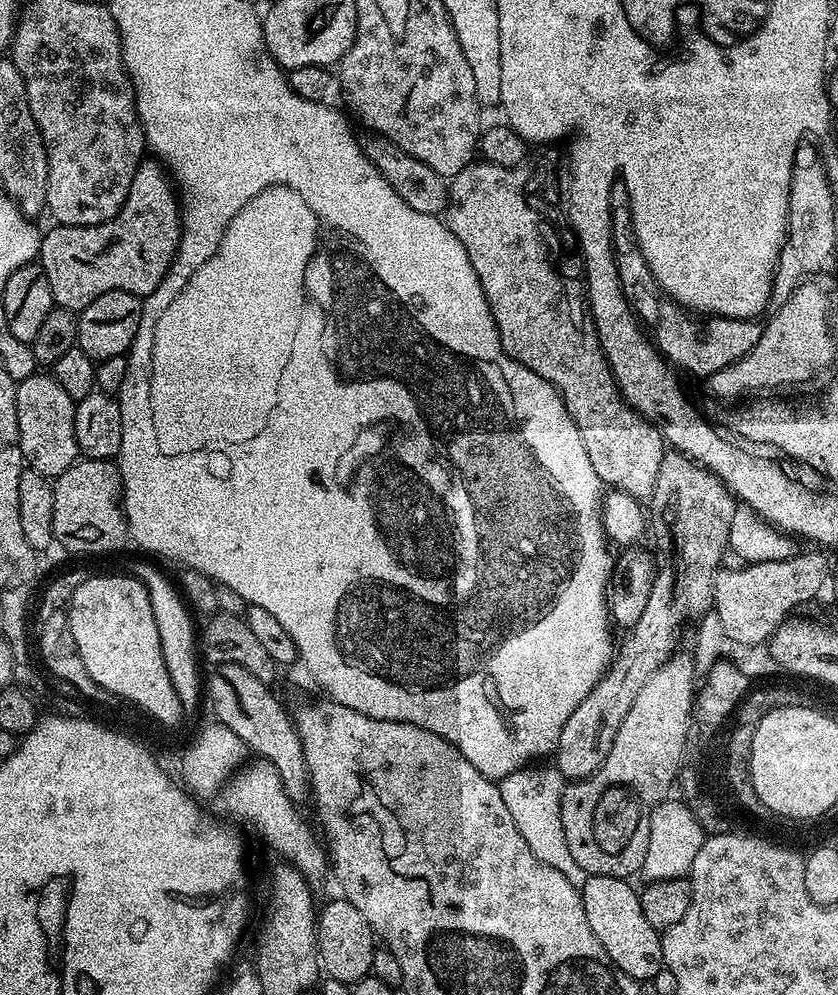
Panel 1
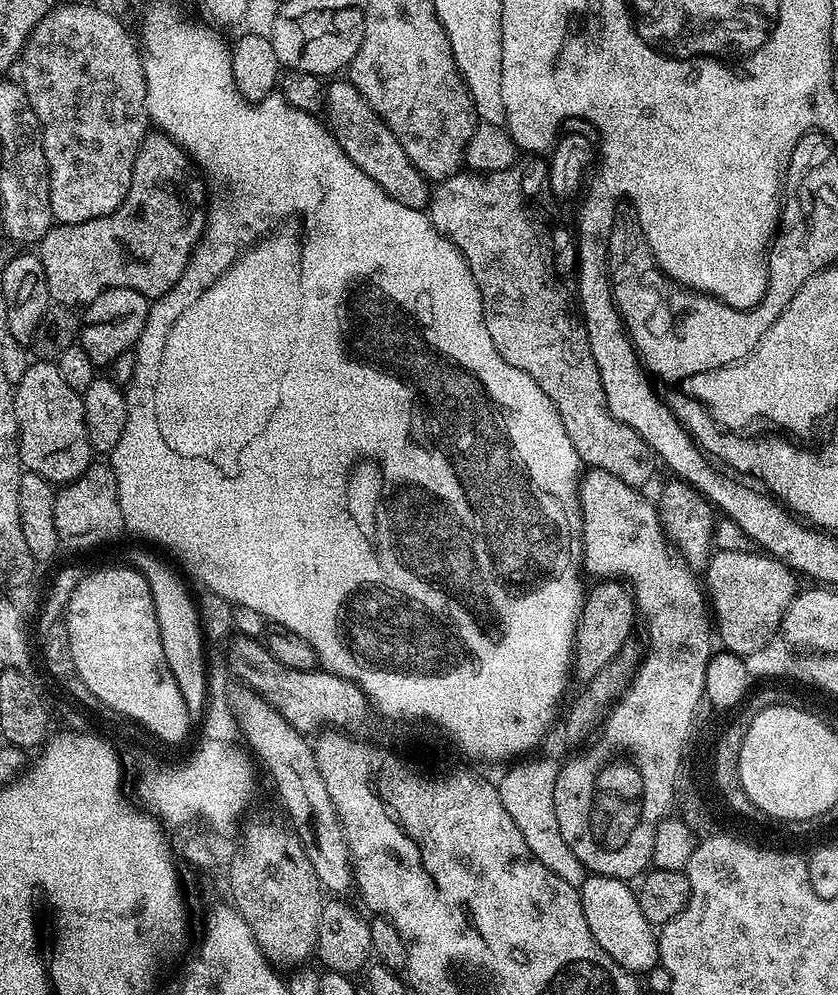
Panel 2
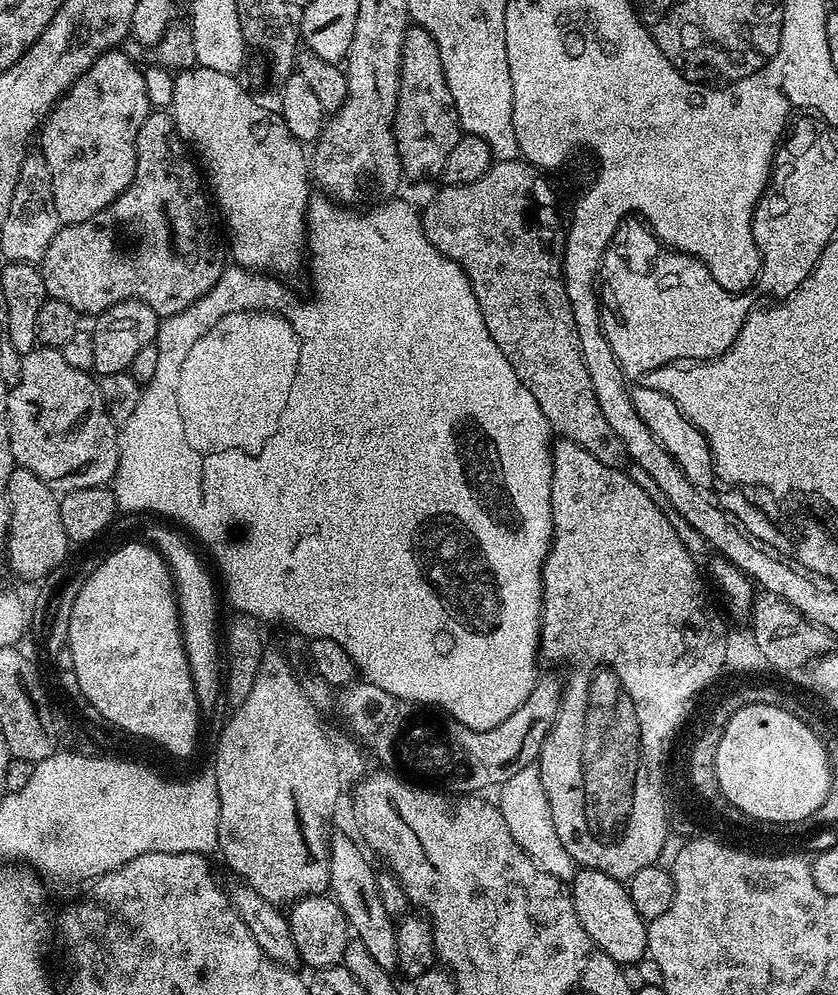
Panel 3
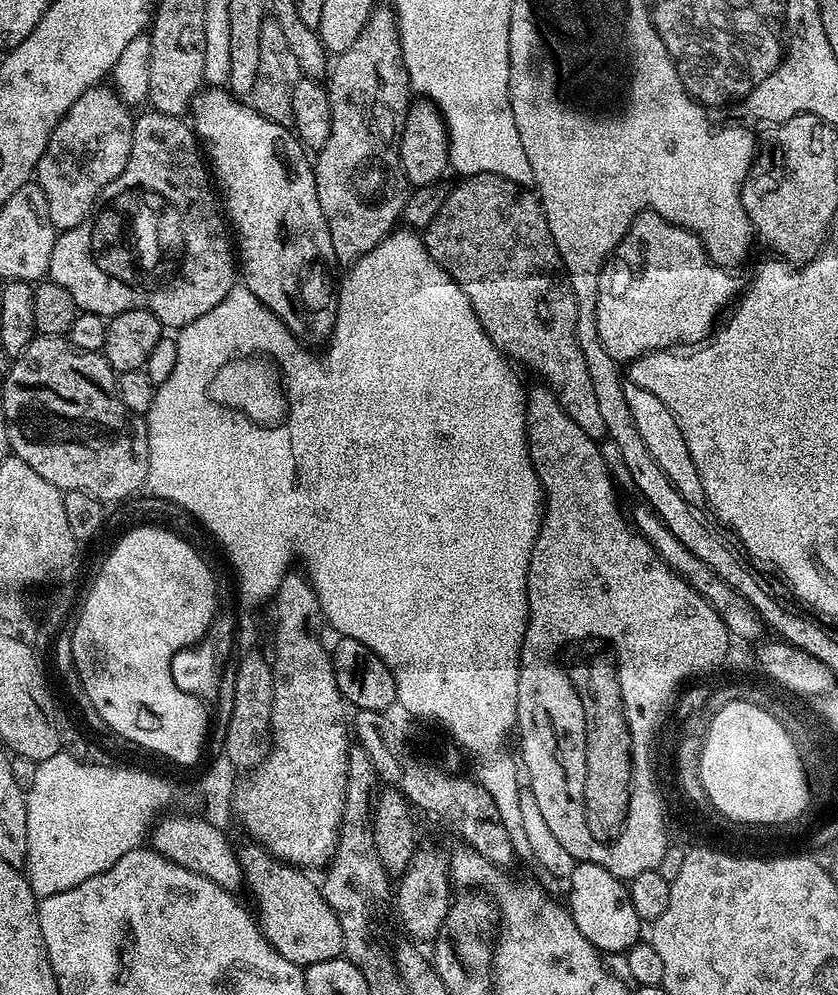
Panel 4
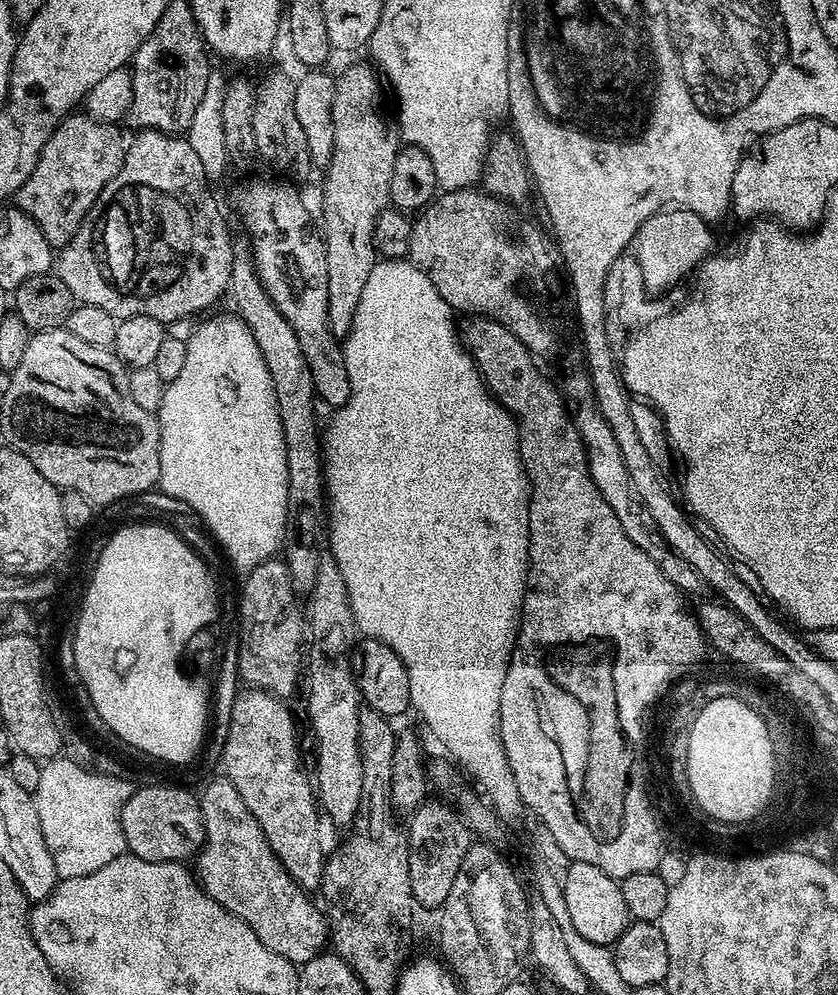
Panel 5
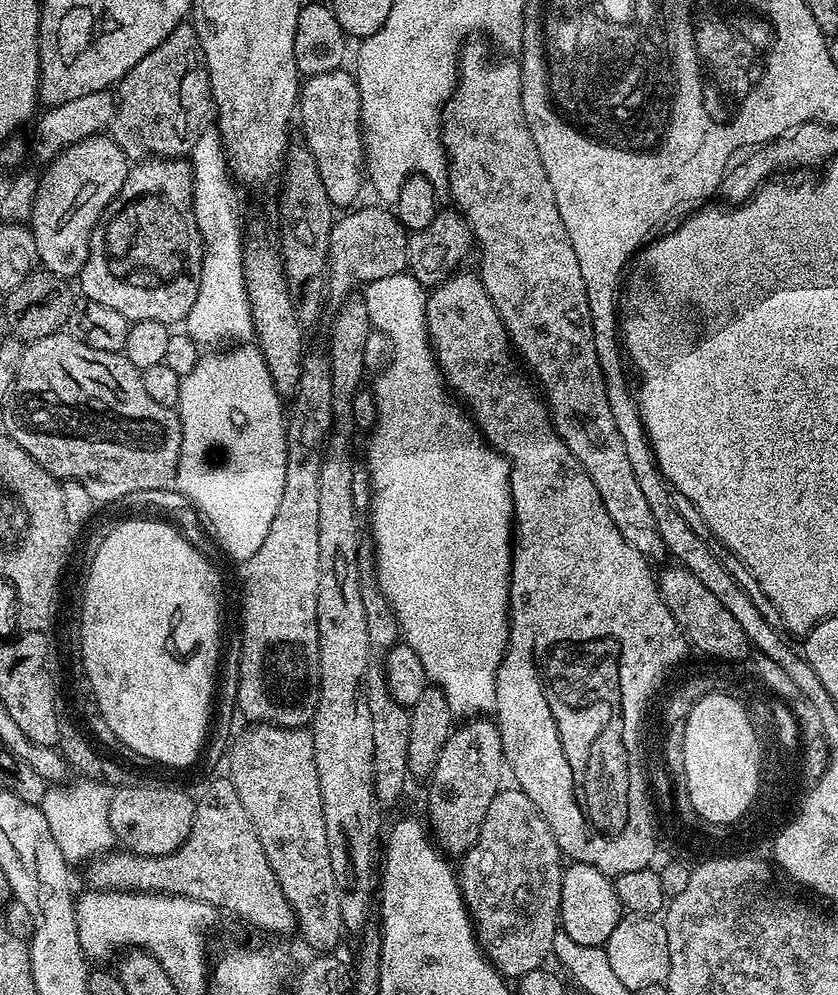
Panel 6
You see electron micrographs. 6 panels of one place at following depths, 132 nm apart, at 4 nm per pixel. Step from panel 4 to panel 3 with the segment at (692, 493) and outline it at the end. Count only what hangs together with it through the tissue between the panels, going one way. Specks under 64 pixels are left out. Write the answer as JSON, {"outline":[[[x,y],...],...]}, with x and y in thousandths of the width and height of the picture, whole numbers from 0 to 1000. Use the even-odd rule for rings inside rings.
{"outline":[[[759,384],[752,390],[752,404],[757,404],[757,412],[761,412],[761,420],[766,420],[771,428],[776,428],[776,436],[780,436],[780,440],[785,440],[795,456],[800,456],[800,460],[809,464],[814,476],[819,476],[819,480],[823,480],[823,484],[828,484],[831,490],[848,491],[848,486],[852,486],[852,471],[847,448],[833,432],[833,428],[828,428],[828,424],[823,424],[816,419],[814,412],[809,412],[804,400],[790,396],[790,392],[776,392],[776,388]]]}

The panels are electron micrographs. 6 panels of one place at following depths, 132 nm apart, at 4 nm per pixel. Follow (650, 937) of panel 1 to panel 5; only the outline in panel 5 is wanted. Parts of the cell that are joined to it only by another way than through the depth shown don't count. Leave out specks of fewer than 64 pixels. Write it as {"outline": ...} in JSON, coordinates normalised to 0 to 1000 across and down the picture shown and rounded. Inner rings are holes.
{"outline":[[[684,864],[672,873],[671,887],[675,898],[675,916],[685,927],[685,935],[710,949],[734,950],[735,944],[749,934],[752,928],[737,885],[728,882],[728,878],[718,878],[714,870],[704,870],[704,866]]]}

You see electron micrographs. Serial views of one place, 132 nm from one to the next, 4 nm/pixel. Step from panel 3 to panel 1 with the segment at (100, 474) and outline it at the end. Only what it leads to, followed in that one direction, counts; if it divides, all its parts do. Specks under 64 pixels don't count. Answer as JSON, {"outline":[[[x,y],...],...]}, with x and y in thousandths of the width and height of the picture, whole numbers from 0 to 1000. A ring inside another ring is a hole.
{"outline":[[[44,376],[20,385],[21,436],[32,469],[49,474],[51,478],[66,480],[91,465],[91,407],[92,403],[86,402],[74,388],[69,388],[66,377]]]}

